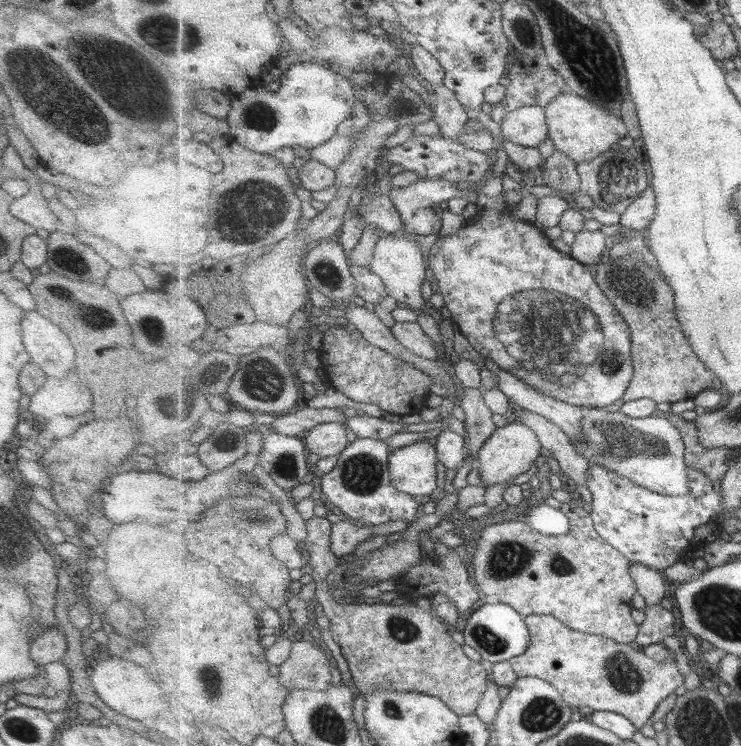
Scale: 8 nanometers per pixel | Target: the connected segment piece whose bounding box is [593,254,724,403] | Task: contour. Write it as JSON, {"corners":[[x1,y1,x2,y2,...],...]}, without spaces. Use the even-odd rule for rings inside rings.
{"corners":[[636,254,626,255,618,259,603,259,594,267,594,274,602,292,619,310,623,319,632,331,632,358,634,359,634,376,629,389,623,395,622,402,626,403,641,398,651,398,655,402,681,402,694,400,705,390,721,390,723,382,698,358,697,352,691,347,676,312,674,291,666,279,656,272]]}

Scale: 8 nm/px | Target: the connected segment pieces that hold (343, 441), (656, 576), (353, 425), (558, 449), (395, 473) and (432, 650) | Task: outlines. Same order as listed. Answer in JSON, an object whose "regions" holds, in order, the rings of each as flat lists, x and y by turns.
{"regions":[[[337,422,318,424,304,438,308,451,320,458,340,456,351,444,347,438,347,428]],[[631,562,631,575,638,585,638,592,647,604,659,604,667,592,666,576,662,571,639,562]],[[365,414,349,418,347,424,358,439,369,438,383,441,397,432,405,432,402,430,405,427,403,422,389,422,389,420]],[[527,410,518,413,516,417,535,431,540,444,552,453,565,475,576,484,588,486,587,477,592,466,591,460,577,453,570,437,560,426,544,416]],[[428,441,401,447,392,452,392,484,413,496,429,496,437,490,438,450]],[[313,517,306,521,305,525,307,530,305,543,308,547,309,566,312,569,310,576,315,583,314,596,319,603,318,610,321,614,329,617,330,633,334,642,338,643,341,648,341,653,349,665,357,688,361,692,367,692,367,690,375,688,426,692,429,696,439,697,460,717,475,714,483,698,483,693,488,689,489,674,479,661,471,660,463,652,463,645,457,644,451,638,447,622,437,616,435,611,424,610,411,603,403,606,392,606,379,601,362,602,357,600,348,604,335,602,327,591,325,581,327,576,340,564,337,561,337,555,331,549,332,522,327,518]]]}

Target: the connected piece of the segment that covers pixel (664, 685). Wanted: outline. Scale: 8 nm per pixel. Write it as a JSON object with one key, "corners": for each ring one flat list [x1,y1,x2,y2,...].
{"corners":[[529,615,525,619,531,644,524,655,510,660,512,667,518,677,537,677,550,682,571,707,619,713,639,729,650,723,665,698,683,689,685,676,675,657,657,661,639,647,576,631,555,616]]}

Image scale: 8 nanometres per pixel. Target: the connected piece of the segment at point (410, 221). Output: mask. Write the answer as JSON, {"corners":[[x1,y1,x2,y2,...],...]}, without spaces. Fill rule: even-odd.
{"corners":[[421,179,411,186,403,188,392,188,389,196,397,210,401,213,401,219,405,221,405,231,416,235,435,234,441,230,441,216,435,214,435,204,447,202,451,198,460,197,469,200,469,202,477,205,479,201,479,192,471,187,463,187,455,182,447,182,447,180,427,180]]}

